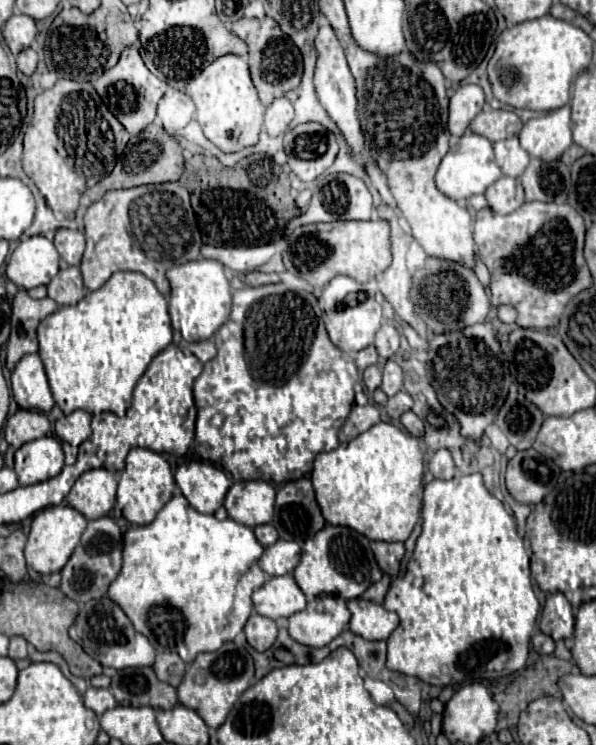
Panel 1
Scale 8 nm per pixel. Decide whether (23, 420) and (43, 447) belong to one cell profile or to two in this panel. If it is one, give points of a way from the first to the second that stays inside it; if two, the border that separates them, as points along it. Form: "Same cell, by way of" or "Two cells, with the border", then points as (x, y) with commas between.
Two cells, with the border (13, 450), (20, 448), (20, 446), (23, 446), (28, 442), (32, 442), (32, 440), (43, 438), (44, 436), (47, 436), (51, 433)

